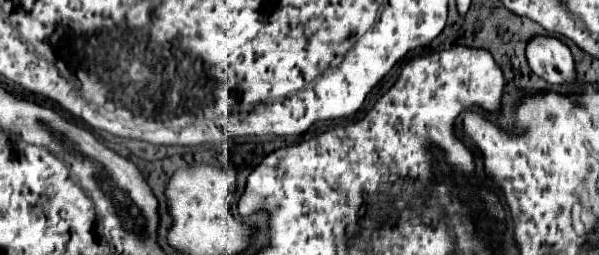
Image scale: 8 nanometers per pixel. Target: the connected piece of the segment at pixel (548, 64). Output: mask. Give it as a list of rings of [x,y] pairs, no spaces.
[[[535,37],[527,45],[527,61],[531,71],[551,85],[573,85],[577,81],[571,51],[555,37]]]

